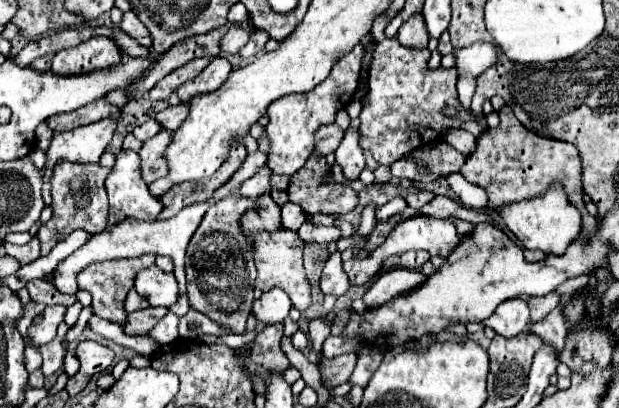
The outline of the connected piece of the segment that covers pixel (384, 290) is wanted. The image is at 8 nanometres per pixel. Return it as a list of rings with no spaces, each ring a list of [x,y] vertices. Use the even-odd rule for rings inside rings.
[[[406,268],[386,270],[364,294],[364,304],[368,308],[380,308],[380,306],[388,304],[392,298],[410,294],[424,280],[426,280],[426,276],[422,272],[414,272],[414,270],[406,270]]]

